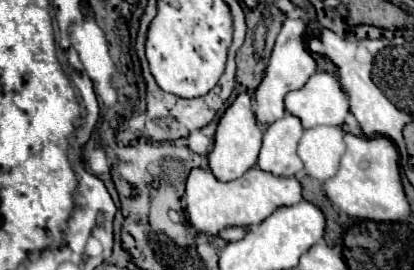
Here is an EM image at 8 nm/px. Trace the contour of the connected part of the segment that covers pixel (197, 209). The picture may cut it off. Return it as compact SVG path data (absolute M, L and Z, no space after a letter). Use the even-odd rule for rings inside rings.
M195 167L187 177L183 203L191 227L207 235L217 235L223 227L259 225L277 207L295 205L301 199L301 183L297 177L277 177L273 173L261 171L259 167L253 167L243 177L223 183L211 173L211 169Z

